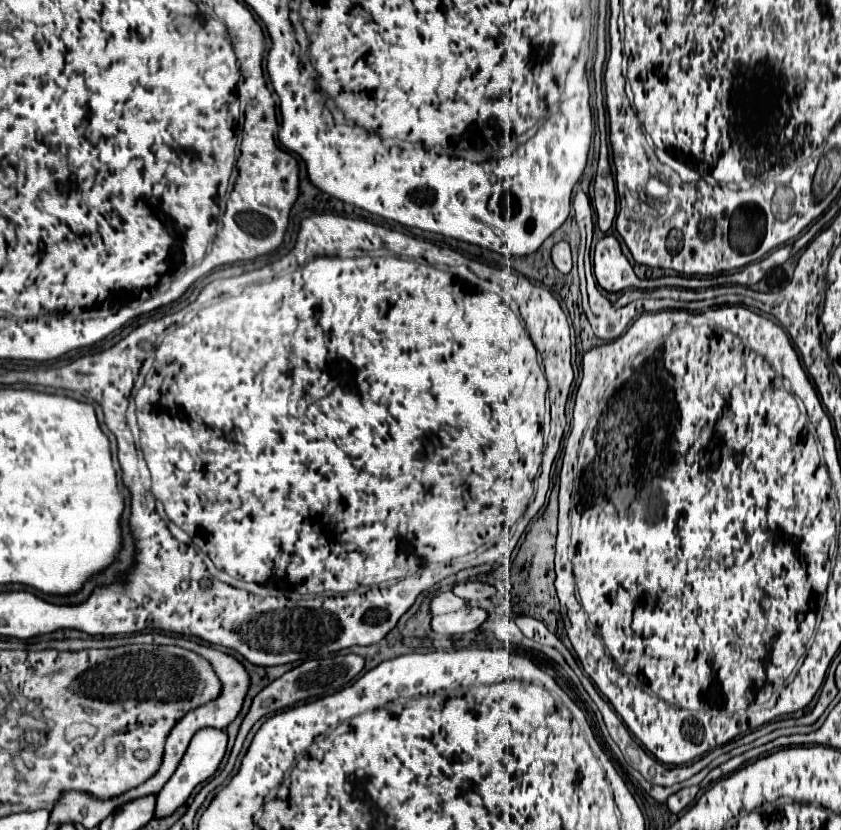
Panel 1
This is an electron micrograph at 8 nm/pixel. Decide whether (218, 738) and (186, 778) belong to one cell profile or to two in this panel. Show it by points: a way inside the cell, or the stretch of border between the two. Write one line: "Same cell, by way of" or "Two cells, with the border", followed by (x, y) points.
Same cell, by way of (201, 760)

